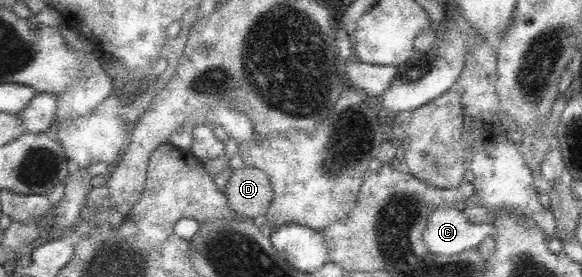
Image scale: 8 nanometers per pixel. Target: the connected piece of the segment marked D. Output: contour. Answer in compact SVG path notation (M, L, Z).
M244 164L233 170L223 192L233 213L256 221L261 221L274 196L268 176L257 167Z

